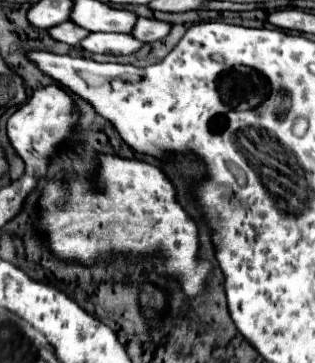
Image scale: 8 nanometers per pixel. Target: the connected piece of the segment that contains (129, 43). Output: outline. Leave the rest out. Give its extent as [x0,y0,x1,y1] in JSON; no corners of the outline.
[80,32,144,54]

